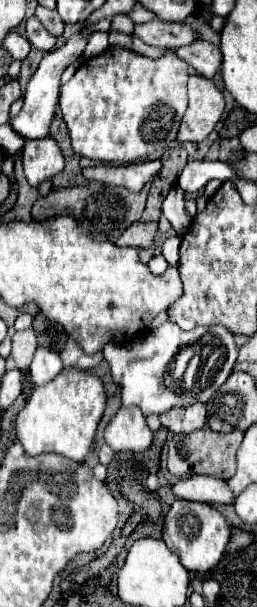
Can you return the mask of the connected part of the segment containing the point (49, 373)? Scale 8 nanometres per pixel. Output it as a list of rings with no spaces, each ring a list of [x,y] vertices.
[[[39,345],[37,351],[35,351],[35,357],[33,357],[33,363],[31,363],[31,367],[29,367],[31,381],[33,381],[35,385],[45,385],[45,383],[49,383],[61,369],[63,369],[63,363],[61,363],[59,353],[55,353],[55,351]]]

